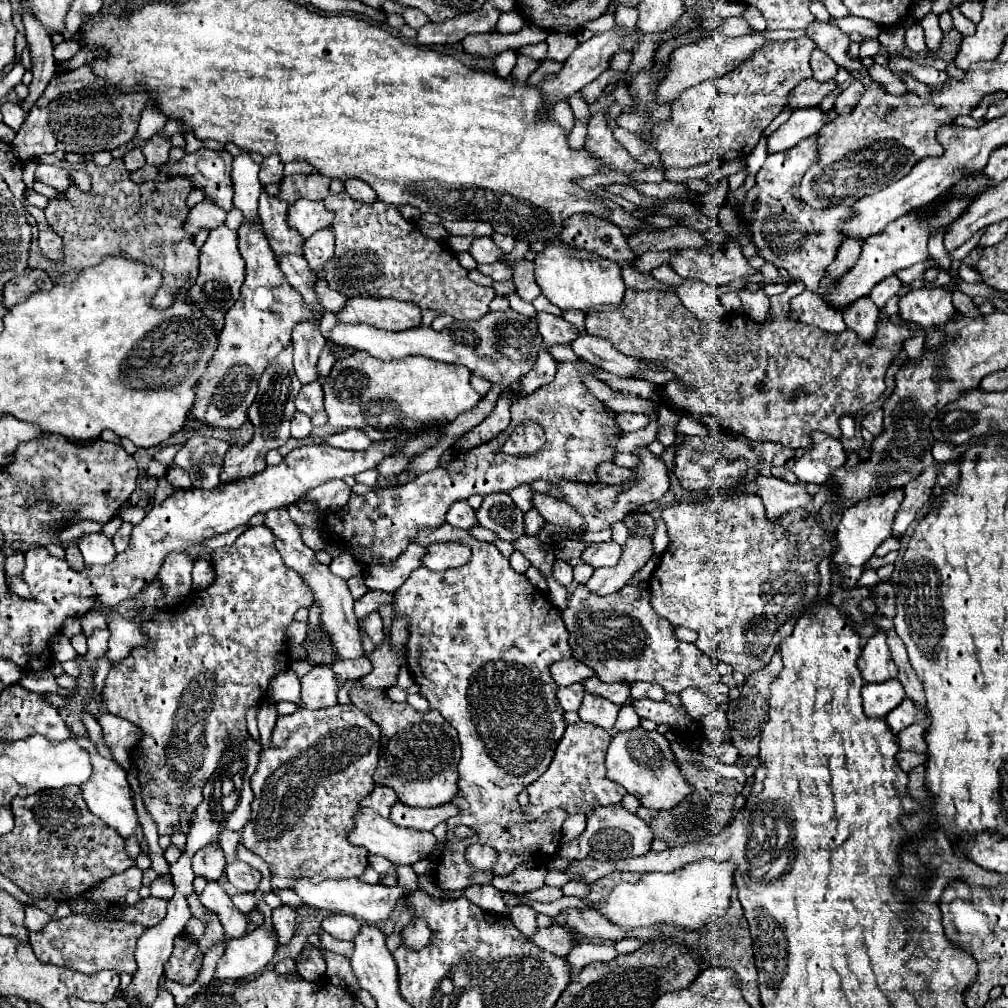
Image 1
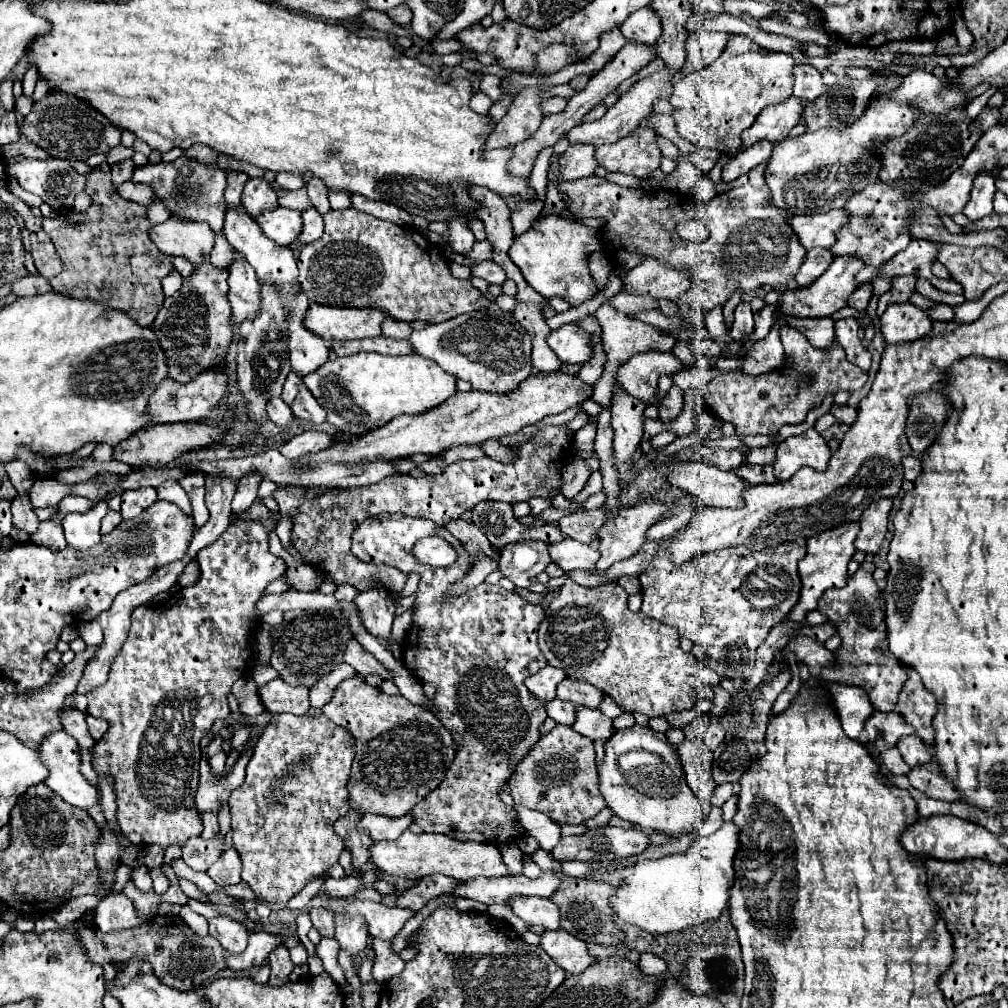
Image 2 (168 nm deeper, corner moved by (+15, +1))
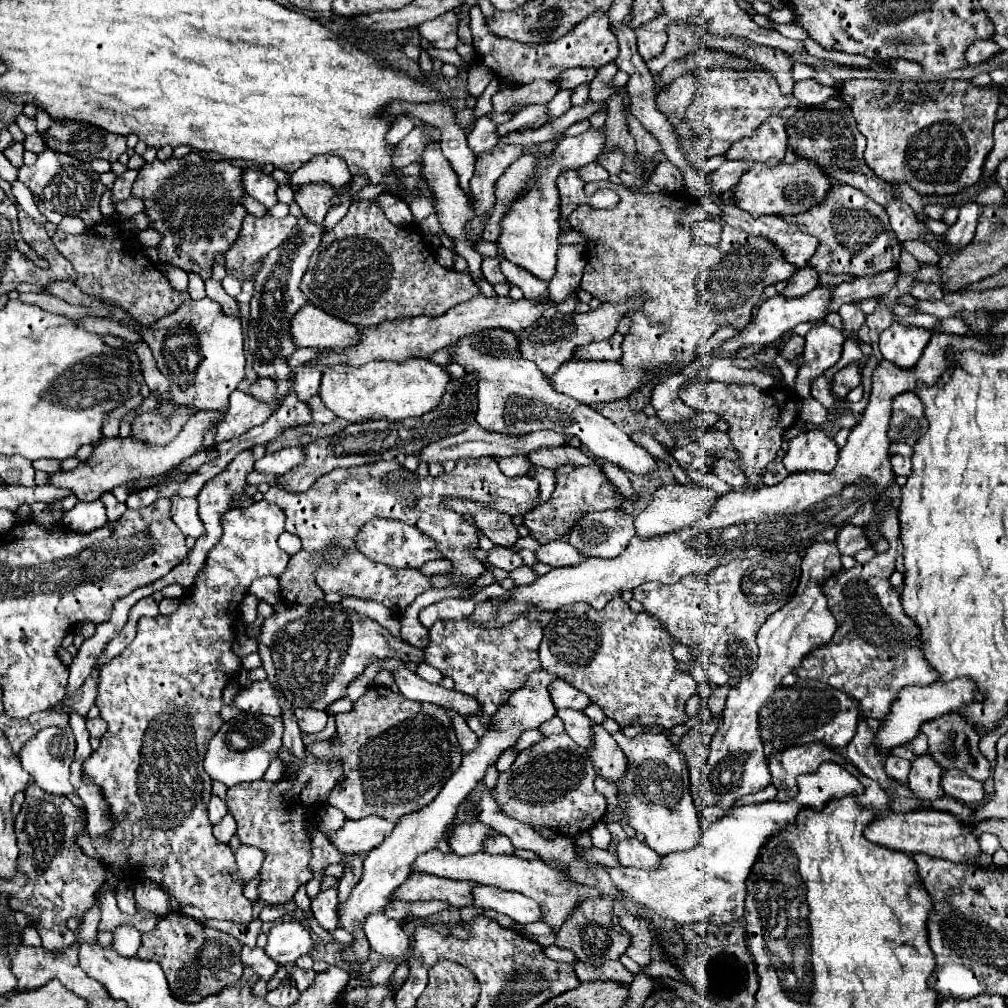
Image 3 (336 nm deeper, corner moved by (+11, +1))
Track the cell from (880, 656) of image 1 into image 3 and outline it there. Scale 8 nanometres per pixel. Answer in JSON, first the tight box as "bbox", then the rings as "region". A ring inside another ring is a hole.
{"bbox":[795,548,937,720],"region":[[[891,548],[891,550],[885,552],[885,554],[875,554],[867,564],[855,564],[851,570],[841,570],[841,572],[833,574],[831,578],[827,578],[827,580],[821,584],[821,592],[827,596],[829,610],[831,610],[831,614],[833,614],[835,620],[837,620],[837,630],[835,630],[835,634],[833,634],[831,644],[827,644],[825,648],[813,650],[811,654],[807,654],[807,656],[805,656],[805,662],[801,662],[801,666],[795,670],[795,674],[797,674],[799,678],[821,680],[821,682],[827,682],[829,686],[833,686],[833,688],[849,694],[849,698],[853,698],[853,700],[859,704],[861,716],[865,716],[865,718],[877,718],[877,720],[883,718],[883,716],[889,712],[889,706],[893,704],[893,700],[897,698],[897,692],[899,692],[903,686],[907,686],[907,684],[931,684],[931,682],[937,680],[937,672],[933,670],[933,666],[929,666],[929,662],[925,662],[925,656],[921,654],[921,646],[919,646],[919,648],[915,646],[915,644],[917,644],[917,638],[919,638],[919,626],[905,614],[905,610],[903,610],[903,606],[901,606],[901,592],[895,590],[895,588],[889,584],[889,576],[895,572],[895,558],[897,558],[897,550]]]}

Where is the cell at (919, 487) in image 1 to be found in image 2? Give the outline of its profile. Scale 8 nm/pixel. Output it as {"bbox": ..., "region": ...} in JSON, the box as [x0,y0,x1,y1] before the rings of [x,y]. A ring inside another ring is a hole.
{"bbox":[855,498,893,554],"region":[[[879,498],[871,502],[869,508],[861,514],[861,532],[855,540],[855,548],[863,552],[875,554],[885,540],[889,510],[893,506],[893,498]]]}

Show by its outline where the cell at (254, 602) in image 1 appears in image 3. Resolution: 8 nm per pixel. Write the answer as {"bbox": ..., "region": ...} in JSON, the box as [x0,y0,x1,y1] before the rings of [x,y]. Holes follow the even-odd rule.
{"bbox":[77,500,289,924],"region":[[[261,500],[249,508],[233,508],[225,512],[221,526],[223,536],[217,546],[213,546],[195,578],[195,592],[185,594],[181,606],[169,616],[157,614],[153,618],[141,618],[135,640],[121,656],[101,668],[95,704],[109,728],[101,738],[101,746],[83,762],[83,774],[85,782],[99,786],[101,794],[105,794],[113,830],[93,838],[85,828],[77,834],[77,844],[85,856],[121,870],[121,878],[133,884],[139,880],[153,880],[181,906],[199,906],[207,918],[249,924],[251,902],[243,896],[245,882],[233,878],[233,870],[237,870],[233,852],[211,834],[211,822],[207,818],[211,778],[203,770],[203,758],[209,738],[223,726],[219,718],[223,706],[221,690],[241,666],[239,656],[231,650],[235,638],[231,628],[237,620],[241,598],[247,596],[247,588],[255,578],[279,576],[287,568],[289,554],[277,546],[277,538],[285,526],[285,514],[277,504]]]}

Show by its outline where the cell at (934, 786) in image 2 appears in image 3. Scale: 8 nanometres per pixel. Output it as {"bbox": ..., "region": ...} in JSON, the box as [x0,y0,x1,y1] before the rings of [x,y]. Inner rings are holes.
{"bbox":[941,770,985,804],"region":[[[947,770],[947,772],[943,772],[941,786],[943,786],[947,796],[963,800],[963,802],[969,802],[969,804],[981,802],[985,798],[983,782],[977,782],[977,780],[969,778],[961,770]]]}

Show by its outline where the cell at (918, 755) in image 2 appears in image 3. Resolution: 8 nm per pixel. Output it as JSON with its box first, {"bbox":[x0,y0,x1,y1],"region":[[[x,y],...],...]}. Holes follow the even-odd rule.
{"bbox":[909,754,945,800],"region":[[[929,754],[919,756],[917,762],[913,760],[911,772],[909,772],[909,788],[915,794],[917,800],[937,800],[945,792],[941,790],[941,766],[933,762]]]}

